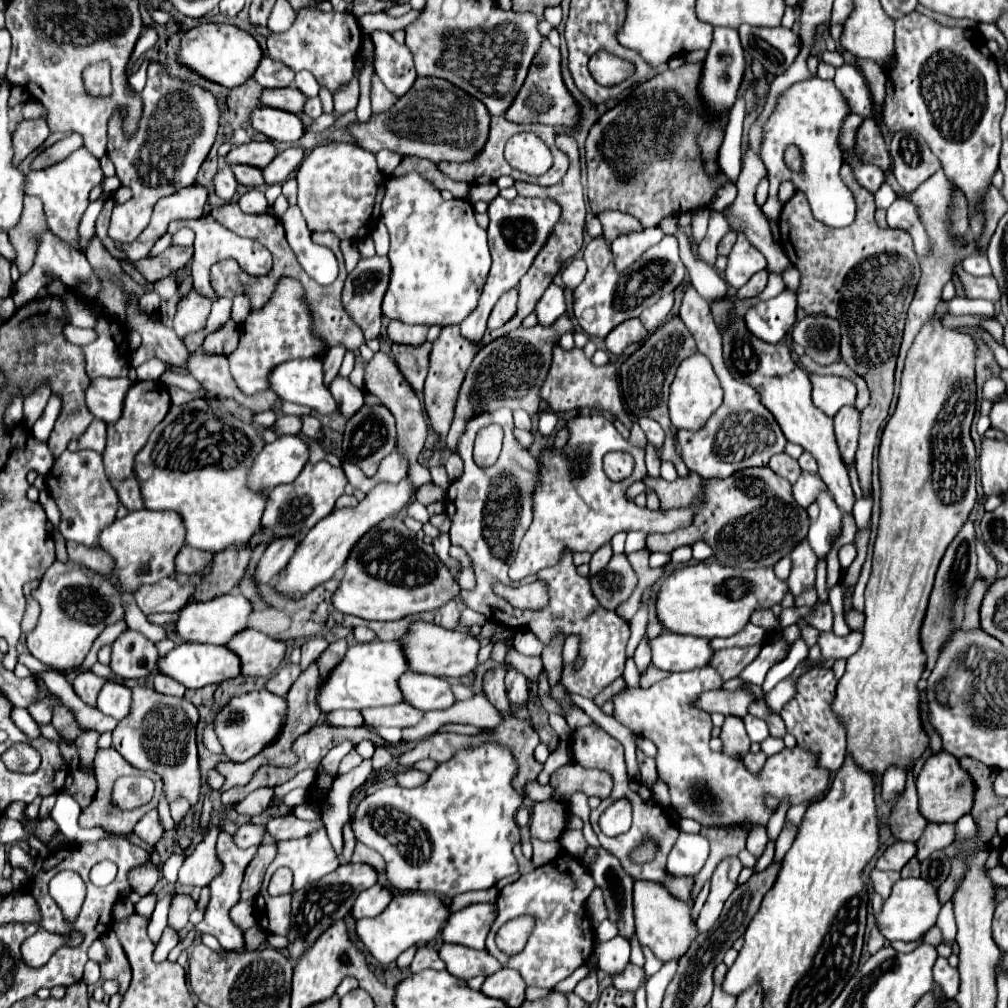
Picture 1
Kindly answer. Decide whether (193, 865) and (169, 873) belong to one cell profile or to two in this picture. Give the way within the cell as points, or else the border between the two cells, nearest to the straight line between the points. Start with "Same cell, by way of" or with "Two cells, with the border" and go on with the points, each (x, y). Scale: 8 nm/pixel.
Two cells, with the border (177, 884), (178, 872), (180, 871), (182, 864), (184, 863), (186, 853)

